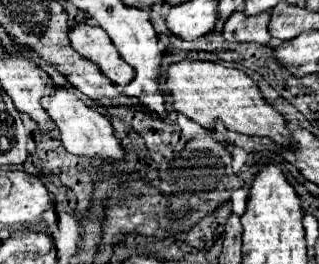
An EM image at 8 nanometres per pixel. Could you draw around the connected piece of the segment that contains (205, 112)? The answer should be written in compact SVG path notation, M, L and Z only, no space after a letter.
M185 58L177 64L171 64L167 74L169 78L165 80L165 88L173 96L173 108L189 120L201 124L205 130L213 132L215 120L221 120L227 130L247 136L269 136L275 144L293 148L285 118L263 100L259 88L245 72L227 68L217 62L199 62Z

